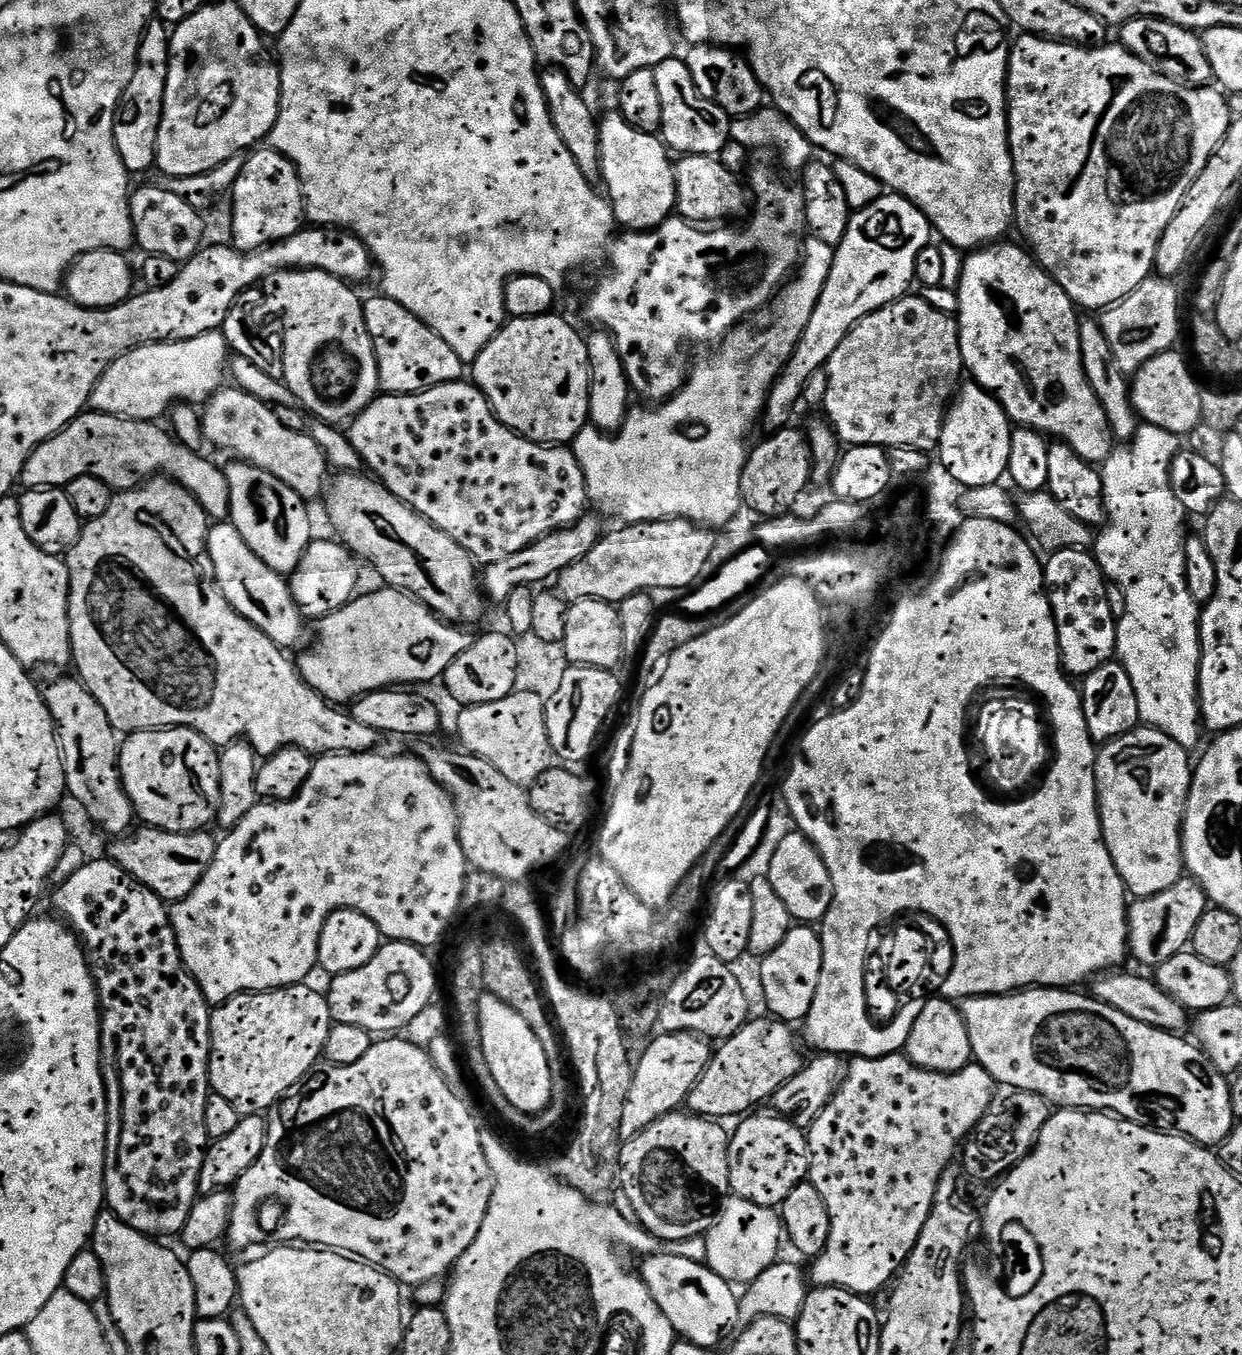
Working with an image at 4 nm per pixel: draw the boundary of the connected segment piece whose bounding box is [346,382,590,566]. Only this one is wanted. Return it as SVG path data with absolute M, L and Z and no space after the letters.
M472 382L439 384L424 392L415 392L409 396L377 395L376 399L370 402L370 406L366 406L366 410L362 410L362 414L358 414L350 421L346 431L348 431L348 444L353 448L351 451L363 458L365 469L380 483L386 485L390 494L394 494L406 506L410 506L418 514L422 514L422 518L426 518L434 526L438 526L438 530L442 530L442 534L454 538L454 542L458 542L458 546L462 546L462 550L469 552L473 560L480 566L502 562L502 558L510 558L510 554L518 554L518 550L526 550L526 546L530 546L535 540L541 540L544 536L549 536L551 532L571 528L580 521L581 516L585 515L587 508L584 507L589 507L590 504L586 482L571 447L535 444L534 441L527 440L517 432L510 431L493 414L488 399Z

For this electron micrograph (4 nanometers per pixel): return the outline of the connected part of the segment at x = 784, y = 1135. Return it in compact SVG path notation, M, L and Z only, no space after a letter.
M748 1114L731 1133L726 1159L730 1162L731 1195L741 1196L758 1206L776 1208L810 1176L808 1138L805 1129L794 1126L784 1116Z

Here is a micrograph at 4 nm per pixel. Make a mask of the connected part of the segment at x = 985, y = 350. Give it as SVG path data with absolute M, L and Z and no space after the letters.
M997 242L975 249L971 254L965 255L968 257L965 258L964 265L960 268L960 288L957 287L955 289L955 294L958 298L955 321L956 327L960 330L962 358L964 359L964 367L967 375L975 383L979 384L981 388L987 390L1004 407L1004 413L1006 413L1013 425L1022 428L1032 428L1045 437L1051 438L1053 441L1070 446L1070 450L1074 450L1074 454L1078 454L1090 465L1103 465L1106 457L1112 453L1114 437L1106 410L1102 410L1102 402L1098 402L1098 394L1094 394L1094 390L1090 390L1088 379L1082 366L1082 354L1078 346L1078 326L1081 322L1078 309L1066 294L1066 290L1062 290L1062 286L1058 286L1058 282L1054 282L1052 275L1039 264L1027 247L1021 246L1019 248L1016 244L1008 243Z

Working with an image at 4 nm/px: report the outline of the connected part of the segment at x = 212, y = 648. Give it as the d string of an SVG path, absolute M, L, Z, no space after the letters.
M157 474L151 480L146 480L142 484L136 485L134 488L120 490L115 493L110 502L110 507L106 509L106 514L102 514L102 518L94 518L87 521L80 529L80 537L78 542L70 549L66 563L68 566L68 577L70 578L70 598L68 599L68 613L70 614L70 642L72 643L72 664L76 668L75 675L90 690L90 694L94 694L94 698L98 698L98 702L102 702L102 710L106 710L106 718L110 718L110 722L116 728L117 733L131 734L134 732L150 732L157 728L192 728L198 734L202 734L211 744L223 746L231 744L234 740L247 740L251 744L257 757L267 758L273 756L278 750L283 748L297 748L298 750L306 750L313 758L319 758L334 752L370 752L377 747L376 744L382 740L381 733L370 730L370 726L365 726L362 722L358 722L352 716L351 711L341 710L339 707L328 703L324 697L318 695L307 682L300 677L299 667L295 663L292 664L287 660L285 649L279 648L270 637L262 634L262 630L258 630L258 626L251 624L246 618L242 618L242 614L238 614L234 610L234 606L230 606L230 602L226 602L226 598L220 593L220 587L216 585L215 579L210 575L212 563L210 562L210 554L208 553L208 530L210 527L210 517L206 514L206 510L202 505L194 499L182 485L176 483L175 480L164 474Z

